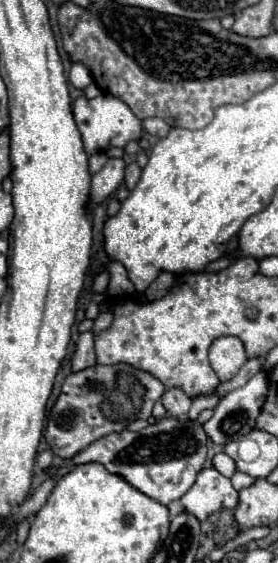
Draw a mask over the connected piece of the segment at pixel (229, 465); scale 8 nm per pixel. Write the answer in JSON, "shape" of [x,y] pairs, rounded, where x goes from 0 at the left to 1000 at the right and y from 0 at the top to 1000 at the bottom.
{"shape":[[[781,805],[766,812],[766,829],[809,847],[831,847],[845,840],[845,819],[817,805]]]}

